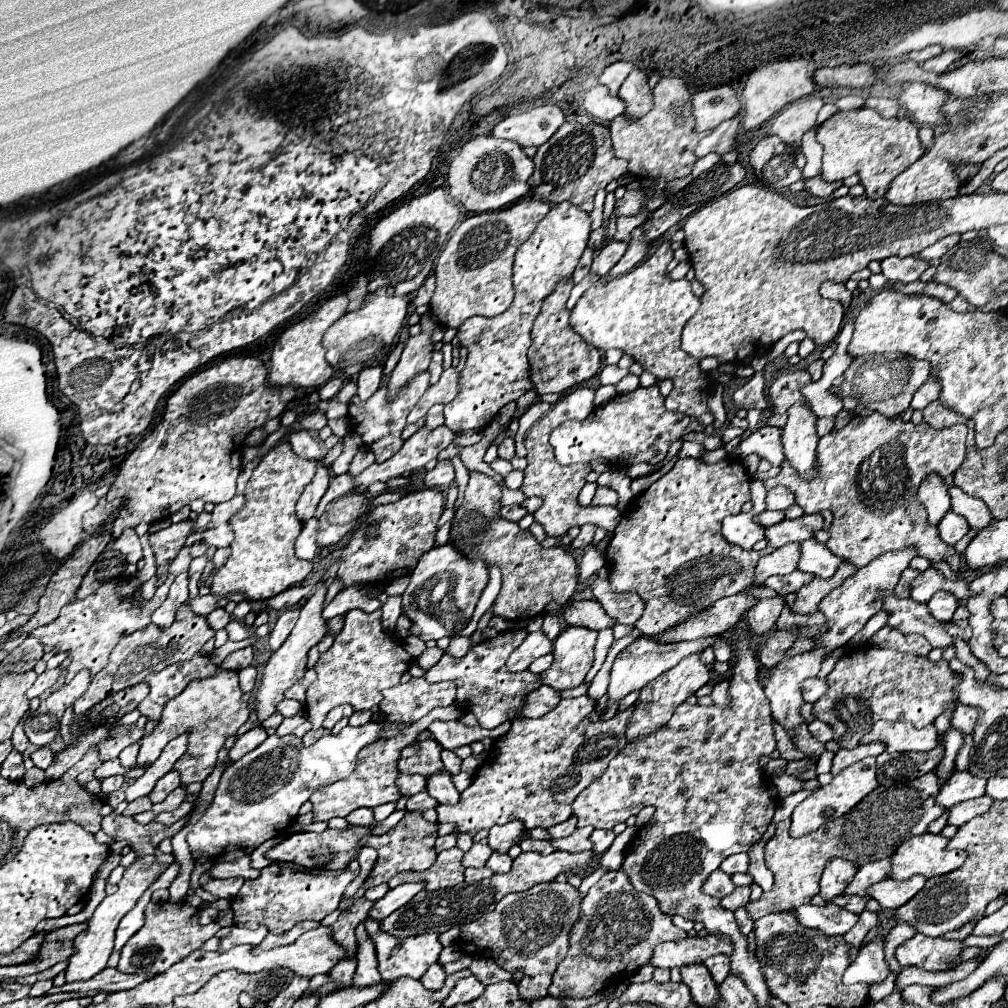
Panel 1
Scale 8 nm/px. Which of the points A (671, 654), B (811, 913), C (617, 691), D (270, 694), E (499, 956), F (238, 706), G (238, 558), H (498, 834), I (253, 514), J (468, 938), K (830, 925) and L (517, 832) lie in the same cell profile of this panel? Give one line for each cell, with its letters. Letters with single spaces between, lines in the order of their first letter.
A C
B K
D
E J
F
G I
H L

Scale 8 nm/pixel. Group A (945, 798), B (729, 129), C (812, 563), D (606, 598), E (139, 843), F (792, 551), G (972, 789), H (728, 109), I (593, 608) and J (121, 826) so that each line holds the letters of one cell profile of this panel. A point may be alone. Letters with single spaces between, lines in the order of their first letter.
A G
B
C
D
E J
F
H
I

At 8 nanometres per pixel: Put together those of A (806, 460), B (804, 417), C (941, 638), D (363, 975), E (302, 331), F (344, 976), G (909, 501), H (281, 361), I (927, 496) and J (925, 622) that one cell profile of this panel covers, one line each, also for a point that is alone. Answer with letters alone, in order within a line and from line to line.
A B
C J
D
E H
F
G
I

